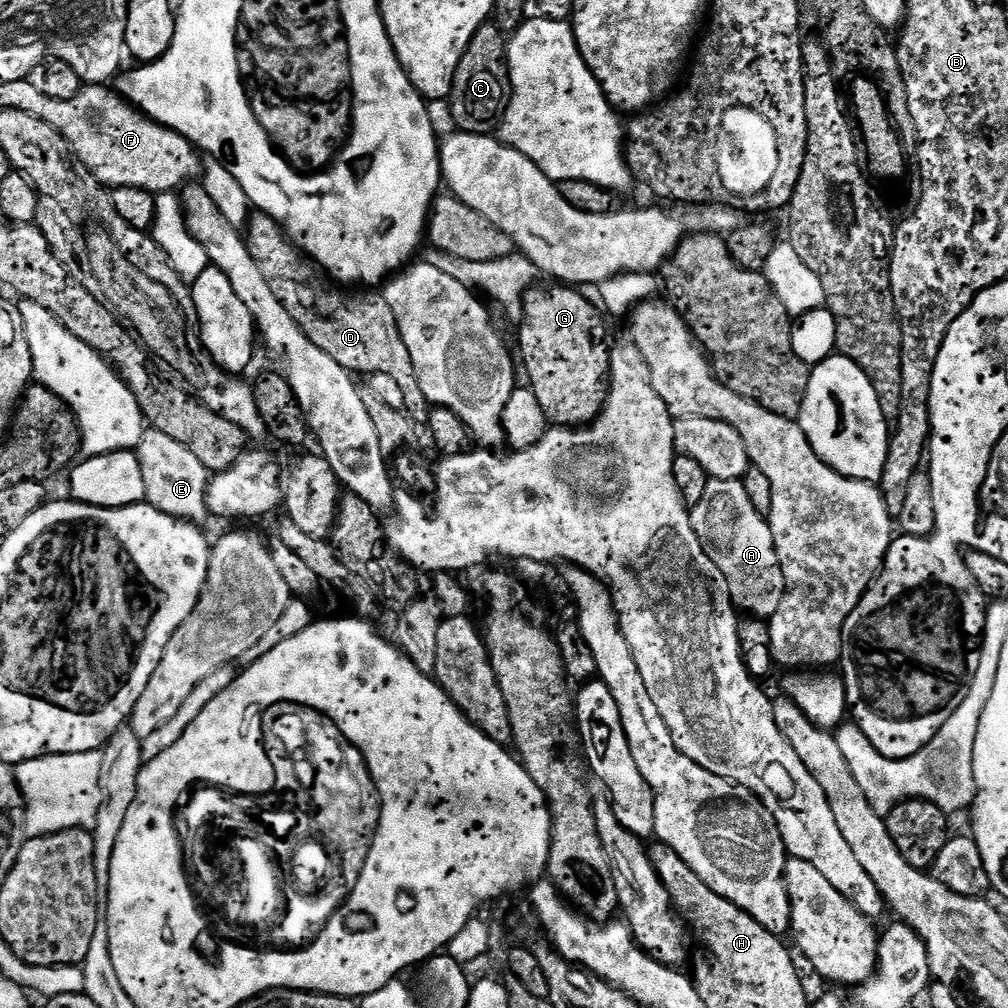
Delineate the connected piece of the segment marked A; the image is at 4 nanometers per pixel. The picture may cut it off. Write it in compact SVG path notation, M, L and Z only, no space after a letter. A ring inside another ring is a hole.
M709 479L702 502L691 505L690 511L694 534L698 534L714 566L722 570L737 609L744 611L745 608L756 616L771 618L784 597L784 575L774 546L774 534L765 513L754 510L744 481Z

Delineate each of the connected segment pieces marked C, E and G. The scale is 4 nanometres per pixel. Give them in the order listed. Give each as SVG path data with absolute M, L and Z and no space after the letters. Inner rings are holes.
M489 22L477 30L474 38L470 38L470 46L466 50L466 54L462 54L462 58L458 62L458 70L454 74L450 103L454 110L457 129L462 132L477 132L480 136L495 133L500 127L500 119L506 114L511 97L512 83L508 73L508 40L499 24Z
M155 430L145 431L143 438L134 449L142 466L142 476L146 482L146 494L144 500L153 504L158 510L162 510L171 516L177 516L180 520L189 522L204 522L209 519L208 510L208 482L210 473L198 457L186 450L182 442L174 442L170 434L162 434Z
M544 282L539 286L533 286L531 290L524 296L524 319L519 321L520 328L520 352L518 348L518 356L522 361L522 368L528 371L527 383L530 385L532 393L538 398L538 402L542 405L542 410L548 415L549 421L553 425L563 426L565 428L579 428L585 424L591 424L596 419L596 415L604 408L604 403L608 398L608 389L610 387L609 380L612 374L612 349L613 345L608 344L608 324L604 321L604 312L596 308L584 297L583 291L579 287L569 286L559 282Z

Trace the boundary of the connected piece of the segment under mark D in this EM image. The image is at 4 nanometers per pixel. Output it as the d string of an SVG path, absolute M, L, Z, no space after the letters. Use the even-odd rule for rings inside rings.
M256 210L249 215L246 239L254 262L258 262L258 270L262 270L270 290L274 290L274 298L286 306L290 318L298 322L306 338L350 373L390 374L402 389L404 411L415 420L427 421L430 405L426 394L422 394L418 374L414 374L414 362L410 362L410 350L406 350L406 342L402 342L390 302L386 302L386 298L376 290L356 290L353 296L347 296L344 293L347 291L325 278L320 269L289 240L284 227L265 212Z

